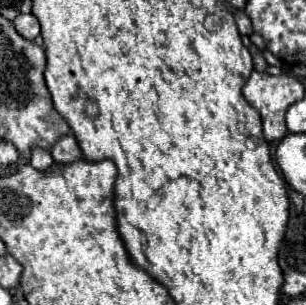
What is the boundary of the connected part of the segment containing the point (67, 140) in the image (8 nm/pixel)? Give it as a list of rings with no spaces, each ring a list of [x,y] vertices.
[[[63,135],[61,139],[57,139],[57,143],[51,149],[51,155],[57,163],[71,163],[83,157],[73,135]]]

